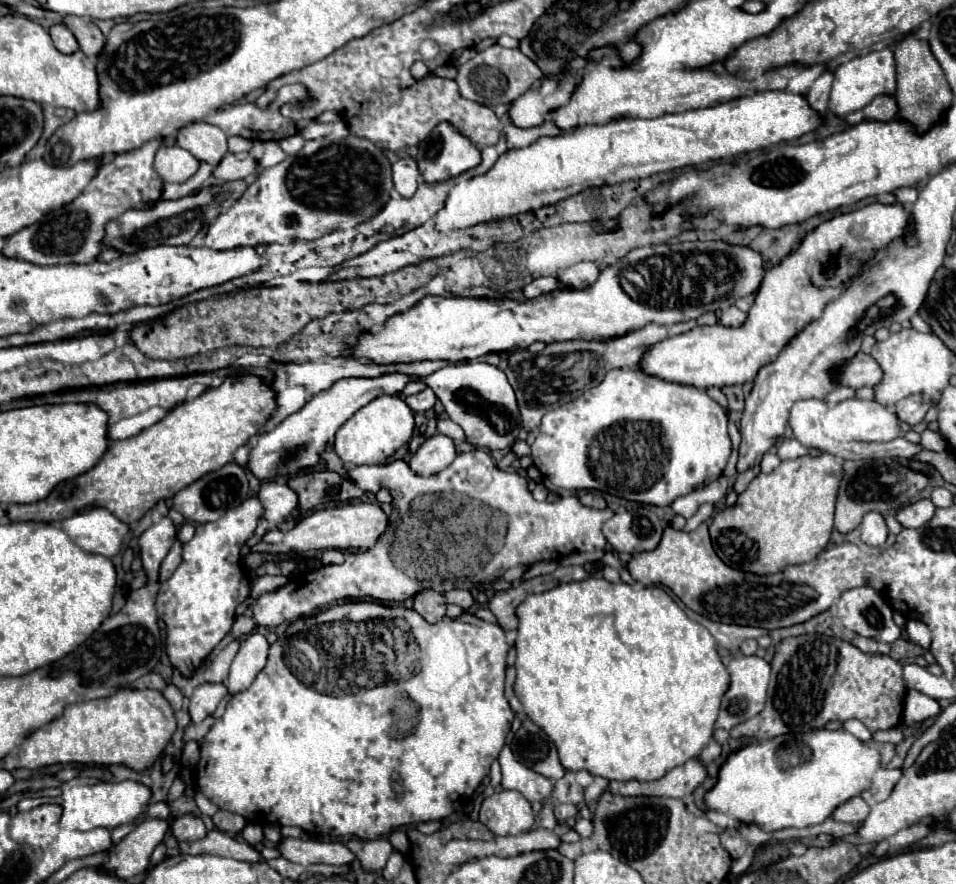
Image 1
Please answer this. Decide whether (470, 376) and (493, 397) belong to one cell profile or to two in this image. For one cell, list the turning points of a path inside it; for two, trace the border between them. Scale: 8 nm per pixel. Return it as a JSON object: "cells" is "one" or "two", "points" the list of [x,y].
{"cells":"one","points":[[487,382]]}

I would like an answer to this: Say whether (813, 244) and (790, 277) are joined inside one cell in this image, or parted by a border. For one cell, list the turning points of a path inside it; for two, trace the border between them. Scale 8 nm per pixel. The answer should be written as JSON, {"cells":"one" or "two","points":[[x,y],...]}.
{"cells":"one","points":[[800,262]]}

